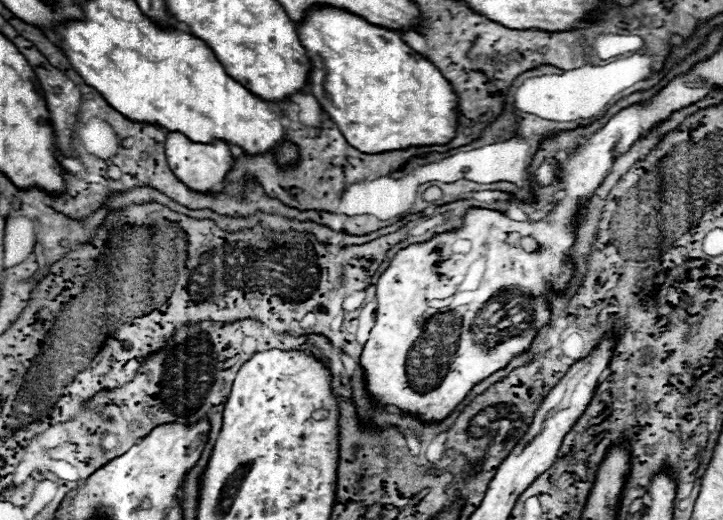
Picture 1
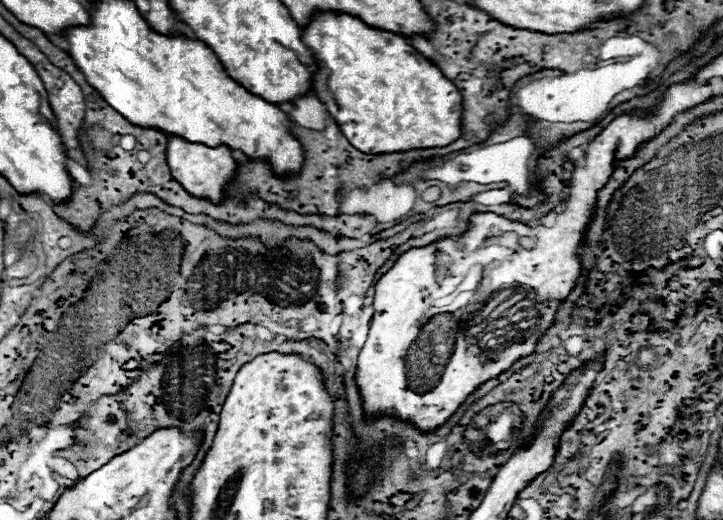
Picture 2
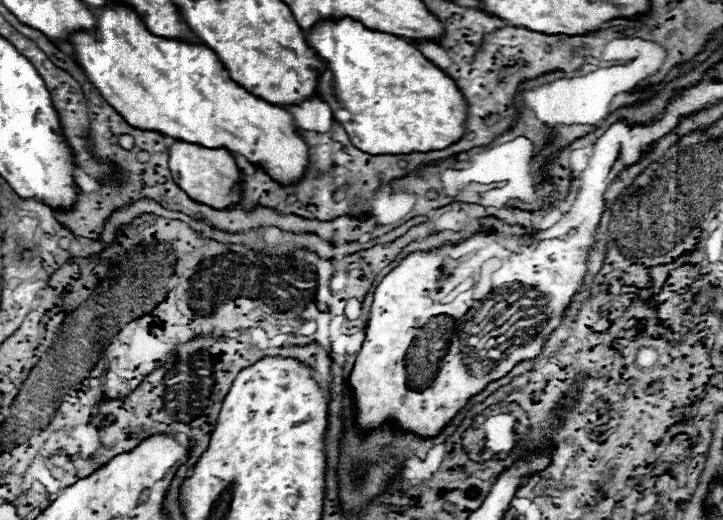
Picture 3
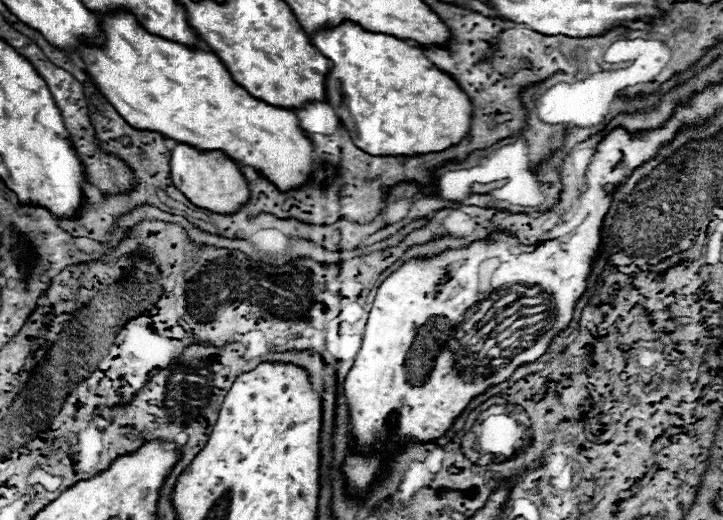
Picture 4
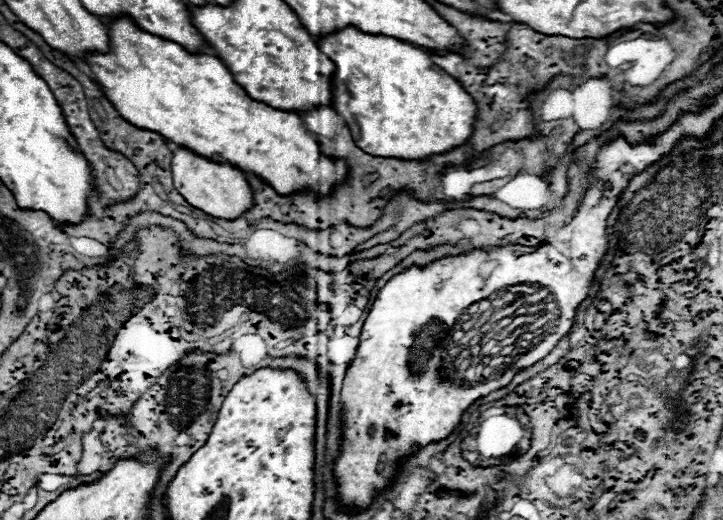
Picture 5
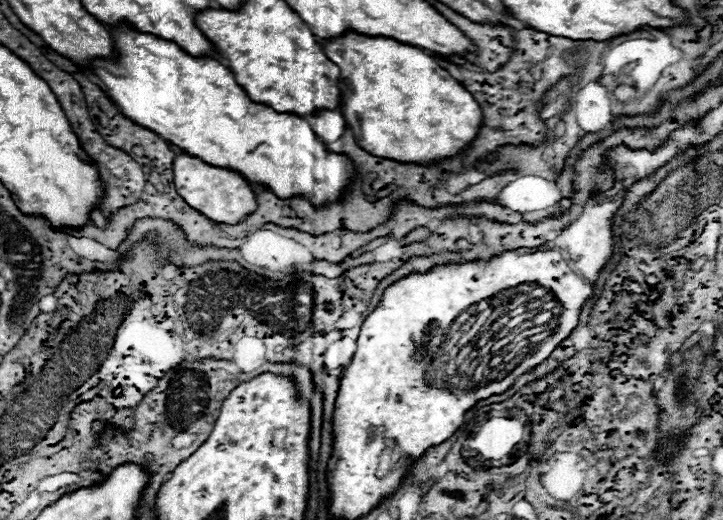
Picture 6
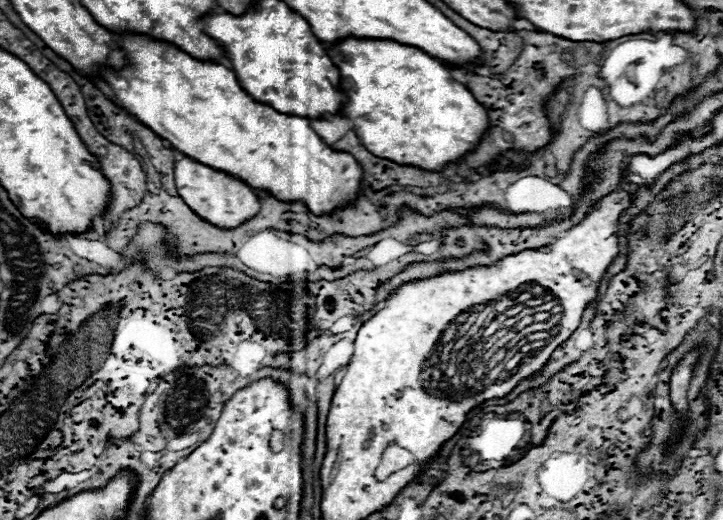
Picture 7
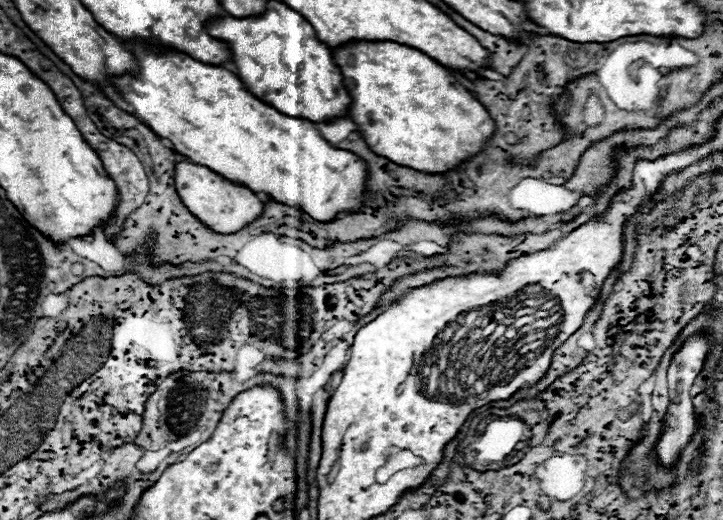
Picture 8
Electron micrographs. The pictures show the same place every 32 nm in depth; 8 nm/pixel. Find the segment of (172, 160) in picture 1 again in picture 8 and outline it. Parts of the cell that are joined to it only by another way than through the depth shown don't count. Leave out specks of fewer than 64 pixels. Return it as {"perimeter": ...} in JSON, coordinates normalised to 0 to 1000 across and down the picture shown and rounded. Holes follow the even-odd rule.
{"perimeter":[[[260,308],[243,315],[243,369],[252,392],[260,400],[260,408],[285,438],[302,450],[324,450],[349,431],[351,423],[357,423],[365,408],[365,392],[357,385],[357,377],[349,365],[332,354],[313,350],[285,319],[266,315]]]}

